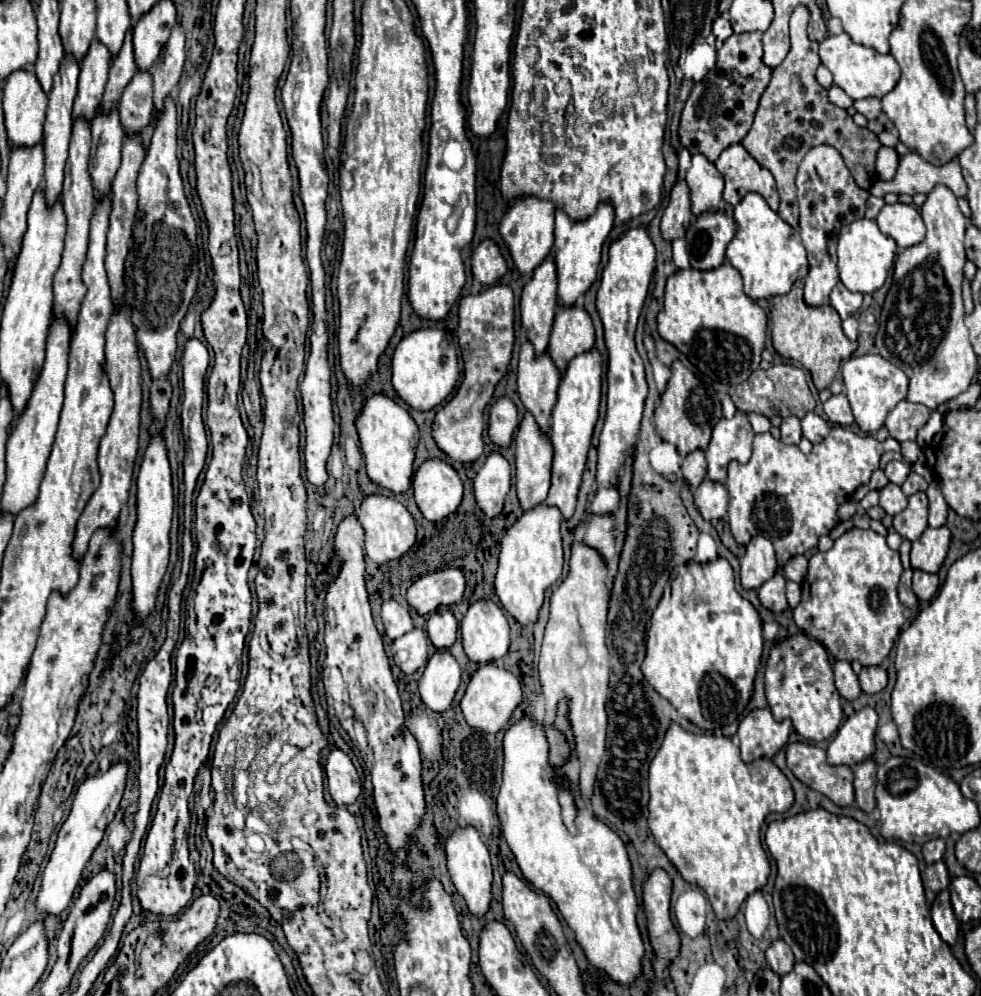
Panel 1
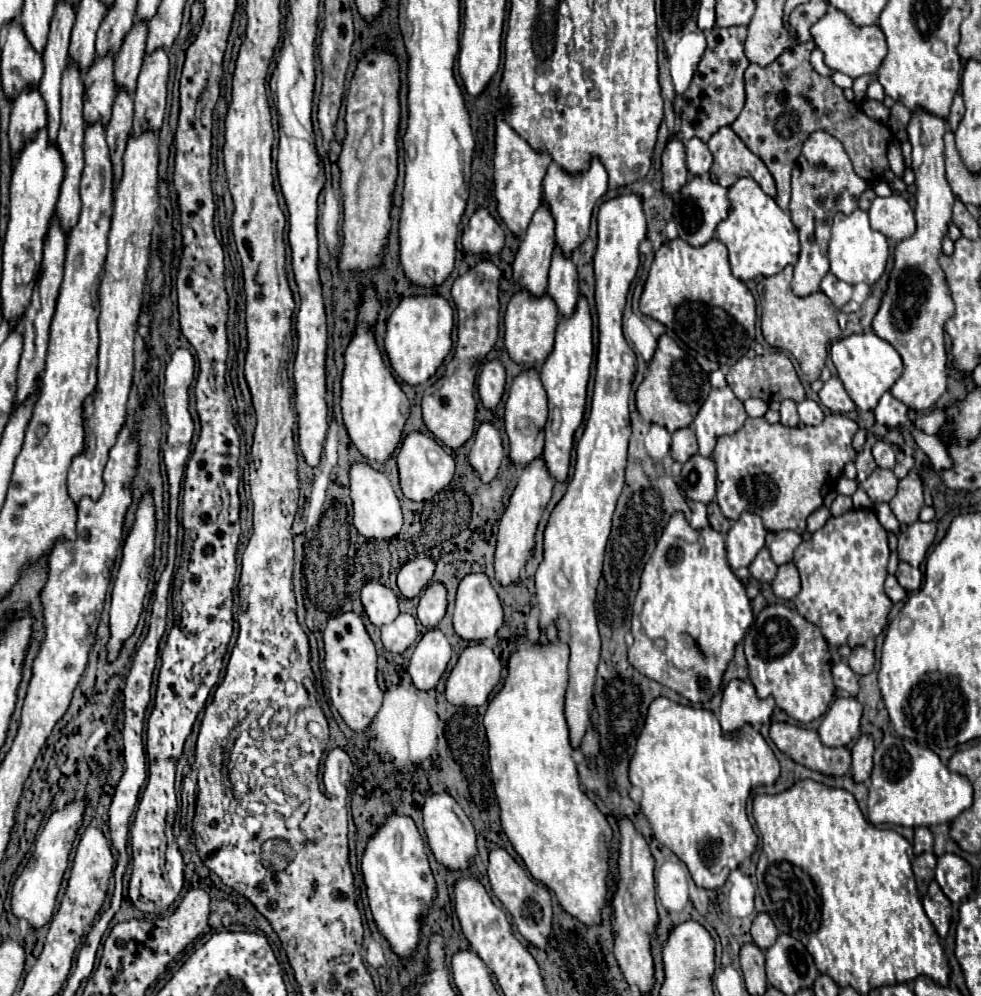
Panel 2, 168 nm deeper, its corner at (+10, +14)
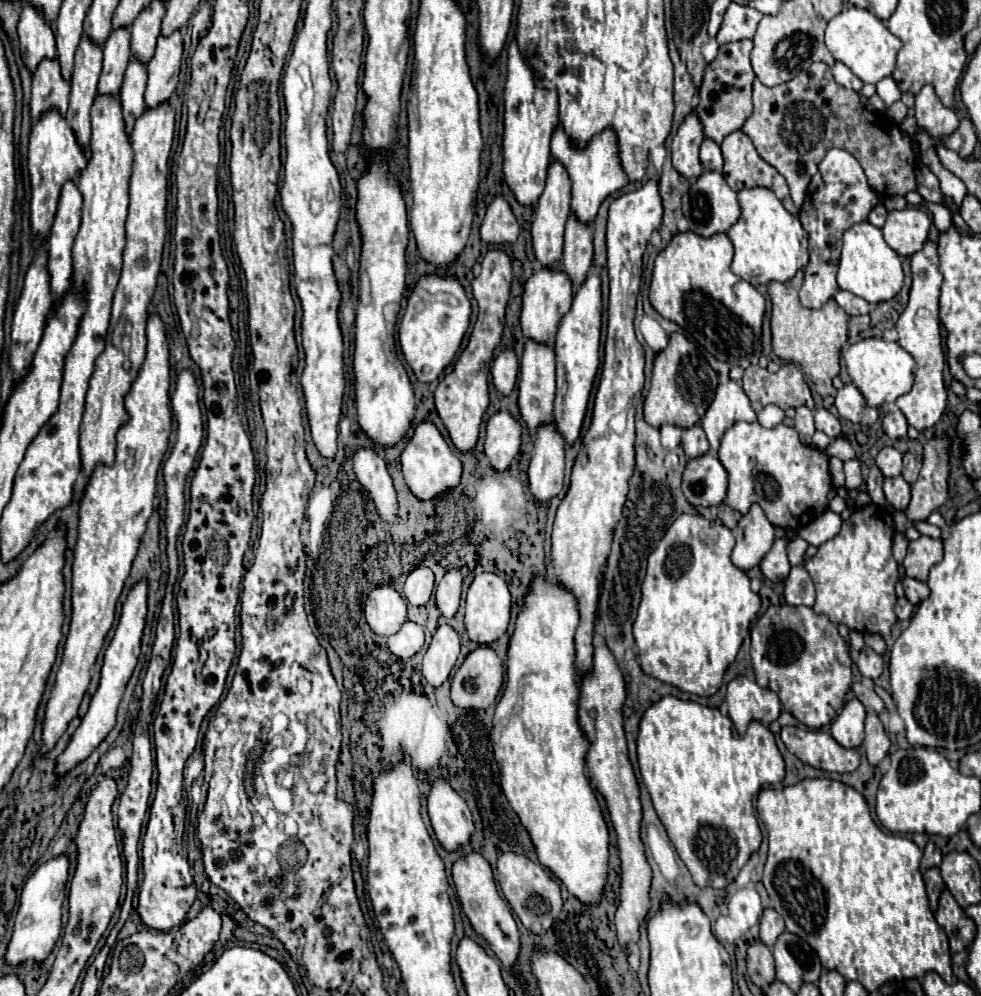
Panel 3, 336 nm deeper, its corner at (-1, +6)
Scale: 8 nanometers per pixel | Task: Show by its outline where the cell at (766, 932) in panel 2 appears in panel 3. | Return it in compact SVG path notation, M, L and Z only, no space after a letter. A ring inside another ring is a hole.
M766 908L762 918L760 918L760 940L768 946L776 942L776 936L784 932L784 920L774 908Z

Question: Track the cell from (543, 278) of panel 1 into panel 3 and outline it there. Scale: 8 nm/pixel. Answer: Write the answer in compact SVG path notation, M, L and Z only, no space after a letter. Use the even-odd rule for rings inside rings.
M552 160L548 166L548 178L546 188L540 194L536 208L534 208L534 222L532 222L532 240L534 240L534 254L538 262L544 264L556 264L562 258L562 242L564 242L564 224L570 214L570 178L566 168Z

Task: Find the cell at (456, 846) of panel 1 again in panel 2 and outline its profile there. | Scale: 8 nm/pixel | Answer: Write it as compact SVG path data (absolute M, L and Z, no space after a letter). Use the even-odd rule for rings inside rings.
M433 794L423 804L423 822L425 822L425 834L431 846L431 852L435 854L437 862L447 866L449 870L465 870L469 868L473 856L477 854L477 838L471 820L463 812L463 808L449 796L449 794Z

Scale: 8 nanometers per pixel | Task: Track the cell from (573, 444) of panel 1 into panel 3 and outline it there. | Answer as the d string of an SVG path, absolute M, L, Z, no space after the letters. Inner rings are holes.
M594 262L586 280L578 286L574 294L572 308L562 316L558 332L556 332L556 400L554 400L554 420L558 424L560 434L566 444L572 444L580 436L580 428L584 422L584 414L588 408L588 396L596 378L596 370L600 366L600 312L602 312L602 296L600 296L600 270Z

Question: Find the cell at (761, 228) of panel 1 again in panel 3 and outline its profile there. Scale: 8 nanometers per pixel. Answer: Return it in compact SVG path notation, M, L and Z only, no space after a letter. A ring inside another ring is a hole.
M750 188L750 190L740 190L738 192L738 202L742 208L742 216L738 218L736 224L730 226L728 238L734 244L734 260L732 260L732 272L750 284L768 284L772 280L786 282L790 280L800 268L808 264L808 234L802 228L800 220L792 216L782 202L776 198L776 194L770 188Z

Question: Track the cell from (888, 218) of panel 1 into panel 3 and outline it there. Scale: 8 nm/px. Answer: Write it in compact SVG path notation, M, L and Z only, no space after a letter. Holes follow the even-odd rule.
M920 208L892 210L882 228L884 240L896 254L912 256L926 244L930 224L930 218Z

